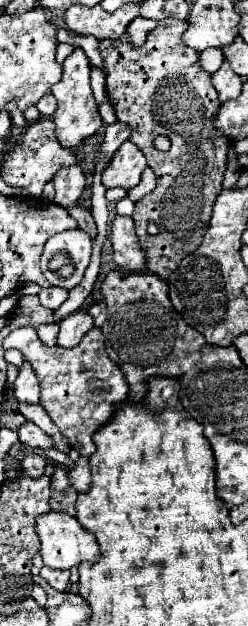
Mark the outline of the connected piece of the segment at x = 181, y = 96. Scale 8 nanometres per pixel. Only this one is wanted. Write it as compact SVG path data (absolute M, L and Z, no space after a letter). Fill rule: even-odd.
M162 19L158 25L148 33L146 43L140 49L134 49L128 43L128 37L122 35L118 41L100 41L100 53L104 57L104 75L106 75L106 95L116 111L118 121L128 123L132 127L130 141L134 141L136 147L146 155L148 167L156 173L156 189L148 195L144 195L140 201L136 201L134 209L134 223L136 223L136 235L140 237L142 247L148 251L148 271L154 275L168 279L170 273L176 269L176 263L180 263L186 255L190 255L198 245L202 243L202 237L206 233L206 225L212 215L212 205L222 191L222 173L226 169L226 153L230 143L222 133L218 133L212 127L214 113L220 107L218 91L214 89L210 75L200 67L198 51L186 47L182 43L182 33L186 31L188 21L180 19ZM156 135L168 135L172 141L172 147L168 153L160 153L154 149L152 139ZM156 221L160 227L158 235L146 233L146 223Z

